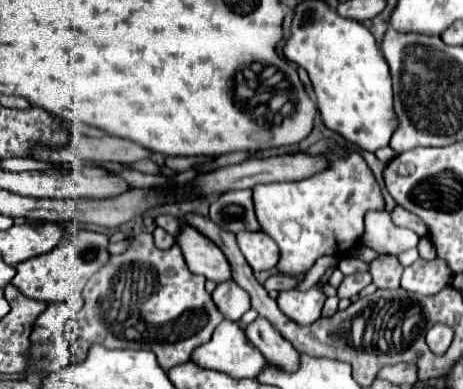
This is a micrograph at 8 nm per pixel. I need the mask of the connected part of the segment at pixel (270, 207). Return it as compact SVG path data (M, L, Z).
M349 151L345 159L339 159L333 153L325 153L325 157L331 161L331 167L323 173L317 173L303 181L291 181L291 183L265 183L253 187L253 201L255 201L255 213L261 223L261 229L273 237L281 249L281 259L277 263L277 271L285 275L305 275L313 263L323 255L339 255L339 257L357 257L359 253L359 241L365 233L365 213L367 211L383 211L385 201L381 195L381 189L363 161L359 153Z

